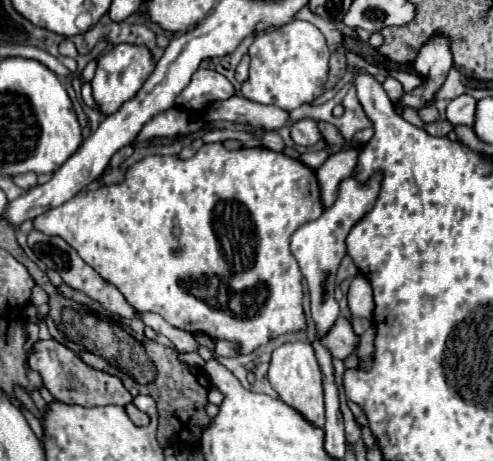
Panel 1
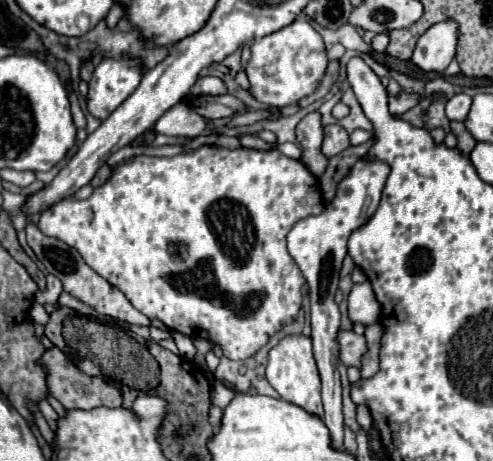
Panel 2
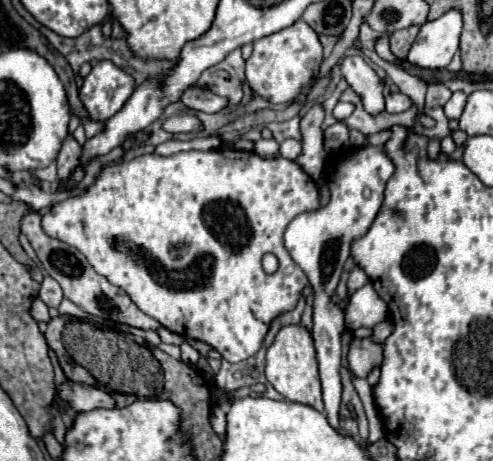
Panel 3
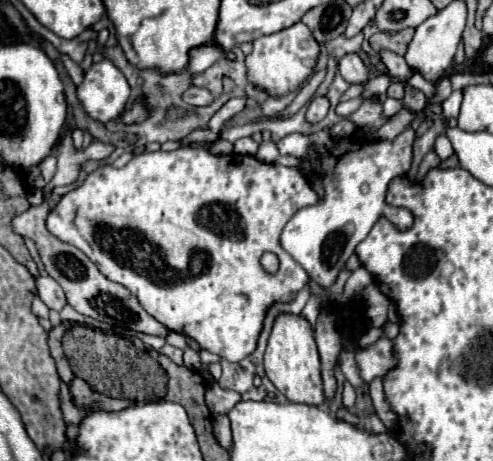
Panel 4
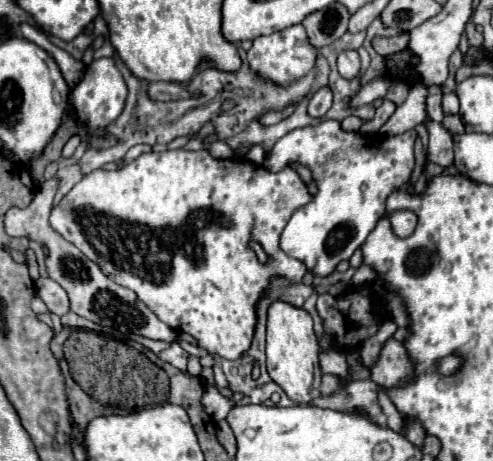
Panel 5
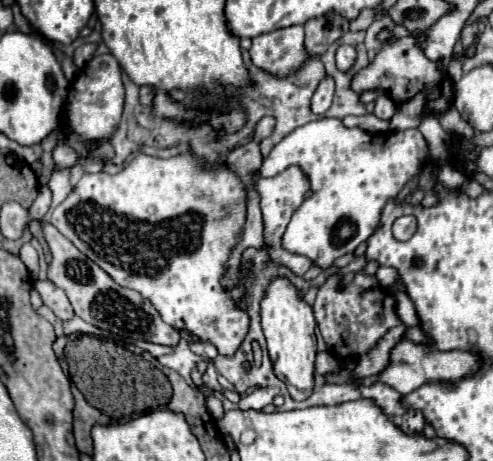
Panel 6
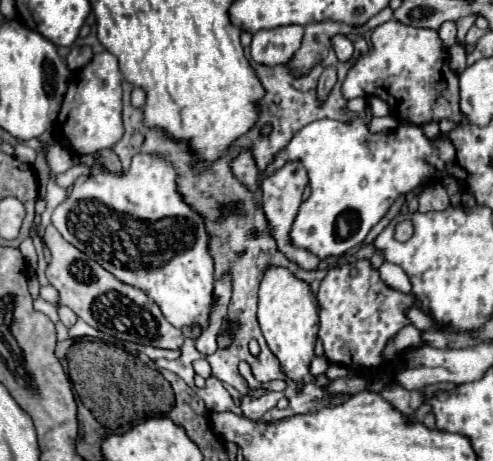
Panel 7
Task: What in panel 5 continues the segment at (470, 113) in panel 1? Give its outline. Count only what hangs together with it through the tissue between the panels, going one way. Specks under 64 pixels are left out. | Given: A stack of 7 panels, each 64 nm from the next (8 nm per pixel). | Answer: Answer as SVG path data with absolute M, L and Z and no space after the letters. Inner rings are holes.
M450 92L450 94L444 96L444 100L442 100L442 108L444 108L444 114L458 114L460 104L458 104L458 96L456 96L456 92Z

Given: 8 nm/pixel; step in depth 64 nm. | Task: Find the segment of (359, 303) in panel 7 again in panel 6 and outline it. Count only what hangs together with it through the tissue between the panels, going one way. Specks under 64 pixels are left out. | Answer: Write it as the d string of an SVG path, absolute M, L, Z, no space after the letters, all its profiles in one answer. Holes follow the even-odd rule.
M358 272L354 280L342 288L338 288L338 280L338 276L332 276L324 286L318 288L318 296L314 302L316 322L330 352L340 358L360 356L374 348L388 328L400 324L396 316L396 300L380 288L376 276Z

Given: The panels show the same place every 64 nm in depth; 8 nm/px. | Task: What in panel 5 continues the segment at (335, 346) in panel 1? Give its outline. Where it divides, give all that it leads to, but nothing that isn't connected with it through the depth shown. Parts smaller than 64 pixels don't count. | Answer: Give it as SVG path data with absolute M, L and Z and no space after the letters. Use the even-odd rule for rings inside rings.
M390 338L382 346L378 360L370 366L370 380L384 388L406 384L412 374L412 364L408 360L406 348L402 342Z

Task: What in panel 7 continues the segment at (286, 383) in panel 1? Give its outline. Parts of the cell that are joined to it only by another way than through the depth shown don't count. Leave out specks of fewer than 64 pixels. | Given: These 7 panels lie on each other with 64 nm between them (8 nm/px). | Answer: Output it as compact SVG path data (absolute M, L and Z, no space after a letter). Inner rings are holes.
M268 268L258 294L258 322L272 354L280 360L284 376L298 386L310 374L318 334L318 304L306 282L294 278L286 268Z

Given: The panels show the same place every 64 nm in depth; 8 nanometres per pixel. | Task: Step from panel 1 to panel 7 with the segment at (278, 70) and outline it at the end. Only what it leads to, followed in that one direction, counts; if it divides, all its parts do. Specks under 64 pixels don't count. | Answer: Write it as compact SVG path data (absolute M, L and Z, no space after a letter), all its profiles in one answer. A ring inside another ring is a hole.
M278 26L252 36L252 58L264 66L286 66L300 48L304 26Z

